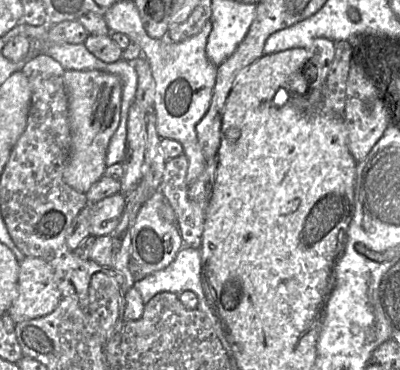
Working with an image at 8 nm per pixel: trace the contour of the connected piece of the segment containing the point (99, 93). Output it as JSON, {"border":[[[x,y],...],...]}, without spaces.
{"border":[[[65,70],[63,80],[68,98],[71,136],[63,181],[85,194],[92,184],[101,179],[107,167],[107,147],[120,122],[122,82],[118,76],[98,70]]]}

